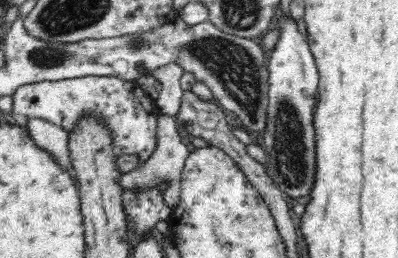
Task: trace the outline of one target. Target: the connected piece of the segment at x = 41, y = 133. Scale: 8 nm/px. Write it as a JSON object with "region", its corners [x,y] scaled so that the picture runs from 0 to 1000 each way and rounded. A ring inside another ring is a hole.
{"region":[[[60,461],[68,508],[98,570],[118,578],[146,628],[181,667],[188,690],[188,663],[176,624],[168,574],[171,512],[153,484],[108,461]]]}

